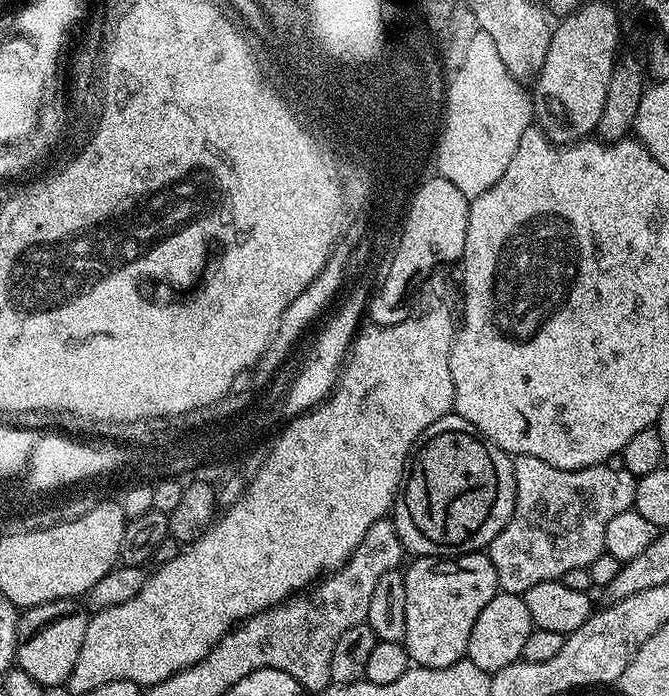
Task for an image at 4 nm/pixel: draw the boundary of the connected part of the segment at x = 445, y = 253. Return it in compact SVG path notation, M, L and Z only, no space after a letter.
M439 174L429 175L414 198L416 208L412 208L412 216L408 216L408 232L404 232L404 244L400 244L396 262L408 263L412 276L420 274L428 280L432 273L444 266L440 264L452 264L455 260L457 263L463 257L470 200L458 186L454 186L454 182Z

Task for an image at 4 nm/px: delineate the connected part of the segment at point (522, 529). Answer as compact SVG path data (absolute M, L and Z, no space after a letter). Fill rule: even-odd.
M517 456L513 459L512 469L514 470L514 486L516 487L514 514L510 518L510 522L506 522L504 529L502 529L502 531L488 543L486 549L486 554L490 558L490 562L498 574L498 582L500 583L499 591L523 594L526 590L530 590L530 586L538 586L538 582L559 580L567 571L577 569L578 567L588 569L588 567L594 562L594 558L598 558L604 553L606 526L618 514L629 511L629 509L633 507L637 481L637 477L631 476L622 466L615 466L616 468L608 467L612 466L609 466L607 463L596 464L593 468L579 468L577 472L575 472L574 470L555 468L554 466L550 466L550 462L542 462L542 458L534 458L533 456Z

